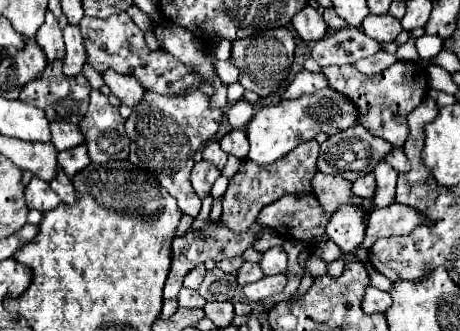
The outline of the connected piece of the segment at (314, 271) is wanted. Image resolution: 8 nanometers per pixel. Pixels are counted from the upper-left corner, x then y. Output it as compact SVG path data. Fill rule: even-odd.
M309 256L309 260L307 260L307 270L311 272L313 278L319 278L319 276L327 274L327 264L325 264L321 258L317 258L317 256Z

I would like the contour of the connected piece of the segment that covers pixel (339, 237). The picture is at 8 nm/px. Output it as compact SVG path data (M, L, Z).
M343 204L331 214L331 220L327 224L327 236L345 254L353 252L357 260L367 260L367 252L357 248L365 238L365 220L367 212L361 206Z

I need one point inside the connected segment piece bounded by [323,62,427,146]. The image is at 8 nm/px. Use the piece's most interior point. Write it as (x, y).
(383, 101)

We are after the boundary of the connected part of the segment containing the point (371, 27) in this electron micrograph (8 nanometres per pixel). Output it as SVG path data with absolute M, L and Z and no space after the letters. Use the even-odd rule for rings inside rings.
M369 14L369 16L363 20L361 30L363 30L367 36L371 36L371 38L375 38L375 40L379 40L379 42L393 42L403 28L401 28L401 22L395 20L395 18L391 18L389 14L385 14L385 16Z

